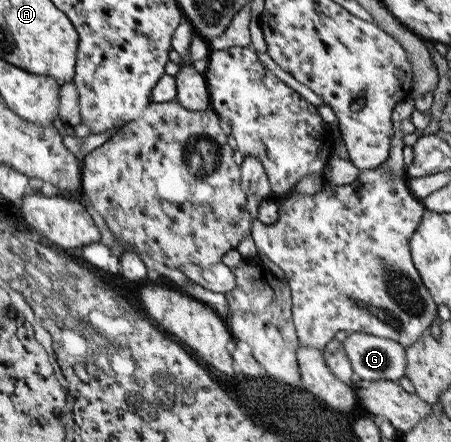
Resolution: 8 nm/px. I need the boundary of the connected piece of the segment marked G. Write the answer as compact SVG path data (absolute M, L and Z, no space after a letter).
M366 332L348 333L342 342L356 379L398 381L406 374L406 348Z

